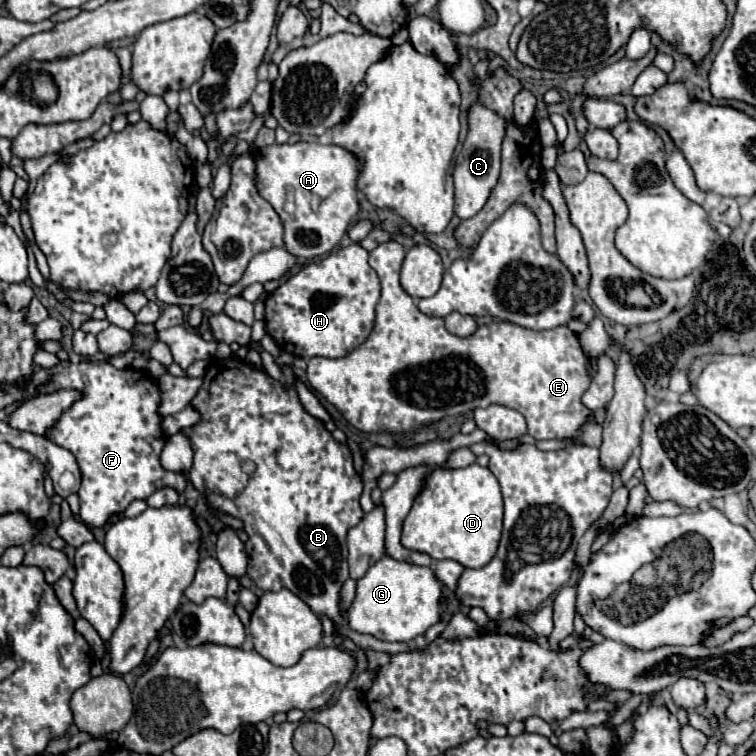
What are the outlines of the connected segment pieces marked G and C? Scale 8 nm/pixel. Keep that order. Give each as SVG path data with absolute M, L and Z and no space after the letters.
M383 556L379 562L375 562L369 568L369 572L361 580L357 580L357 598L353 600L351 608L347 610L347 622L349 622L351 630L361 632L361 634L371 634L379 640L409 642L409 640L417 638L419 634L423 634L429 626L433 626L441 620L443 610L445 610L445 602L441 602L441 598L443 598L443 588L439 584L433 568L413 566L409 562L401 562L401 560Z
M473 102L467 112L467 138L461 154L455 160L453 180L455 180L455 214L461 220L475 216L489 200L491 190L499 180L499 156L505 132L509 128L509 120L501 118L493 110L485 108L481 102Z

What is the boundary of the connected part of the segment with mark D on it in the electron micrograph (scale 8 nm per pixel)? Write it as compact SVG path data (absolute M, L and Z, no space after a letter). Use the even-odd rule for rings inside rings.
M471 464L471 466L459 468L459 470L435 468L427 476L425 488L415 498L411 512L403 522L401 544L409 550L429 554L433 560L449 558L449 560L457 560L465 568L483 568L497 552L501 528L503 528L503 500L501 500L499 482L489 468L483 468L479 464Z

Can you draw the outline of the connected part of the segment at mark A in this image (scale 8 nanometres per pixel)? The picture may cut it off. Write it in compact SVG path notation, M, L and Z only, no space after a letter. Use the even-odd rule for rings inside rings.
M297 142L261 148L255 156L255 186L283 222L285 250L303 260L329 254L359 212L357 158L335 144ZM288 194L294 203L291 214L283 210Z

